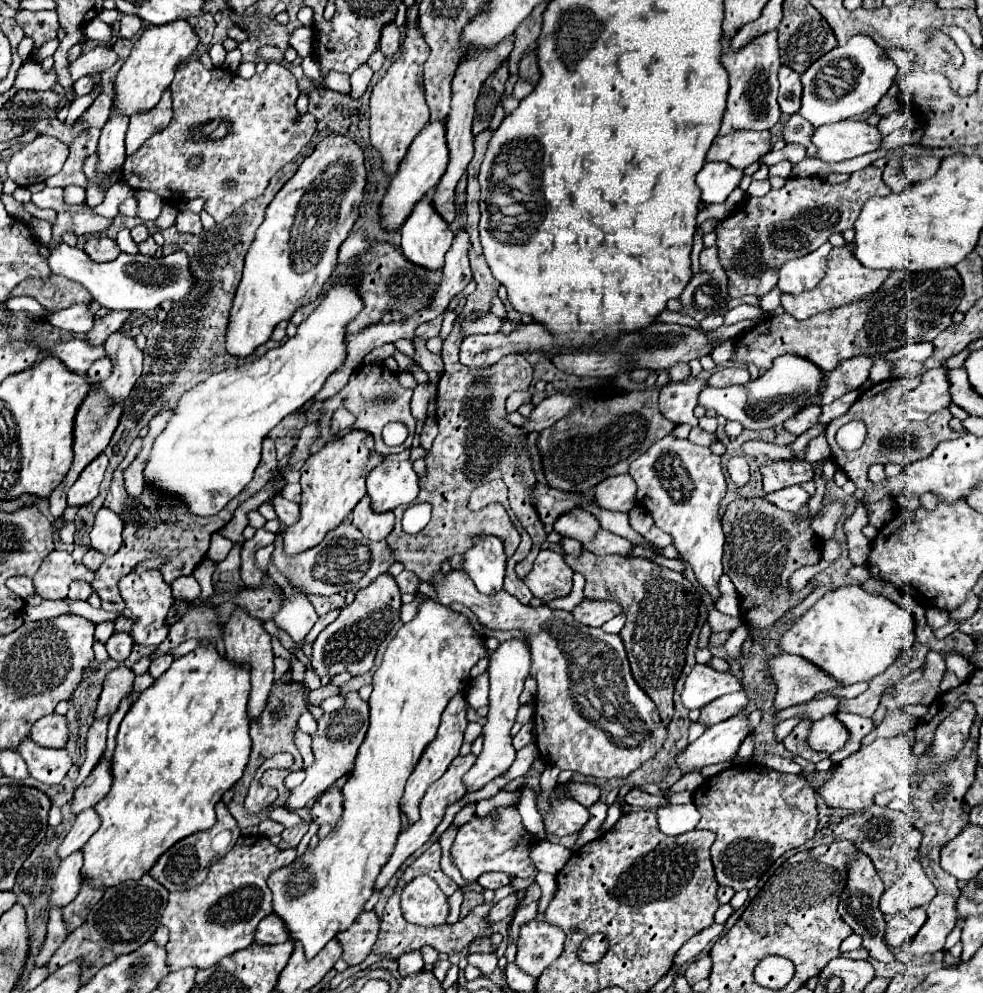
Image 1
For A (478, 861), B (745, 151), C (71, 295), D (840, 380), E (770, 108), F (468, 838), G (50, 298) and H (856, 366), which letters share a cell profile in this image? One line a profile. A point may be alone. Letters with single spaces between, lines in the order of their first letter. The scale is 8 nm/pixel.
A F
B
C G
D H
E

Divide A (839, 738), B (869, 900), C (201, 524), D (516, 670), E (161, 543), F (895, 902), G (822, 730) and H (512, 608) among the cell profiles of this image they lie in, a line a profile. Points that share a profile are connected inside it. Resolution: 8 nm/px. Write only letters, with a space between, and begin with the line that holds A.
A G
B
C E
D
F
H

